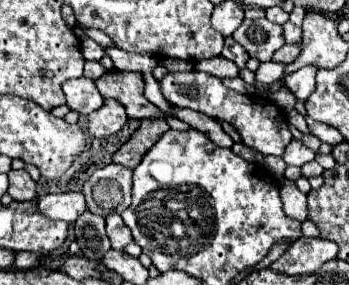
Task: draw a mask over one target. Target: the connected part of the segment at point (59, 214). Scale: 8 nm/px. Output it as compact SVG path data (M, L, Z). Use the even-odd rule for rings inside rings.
M58 193L58 195L40 195L36 199L38 213L50 219L60 219L66 223L74 223L78 215L86 209L86 201L82 193Z

